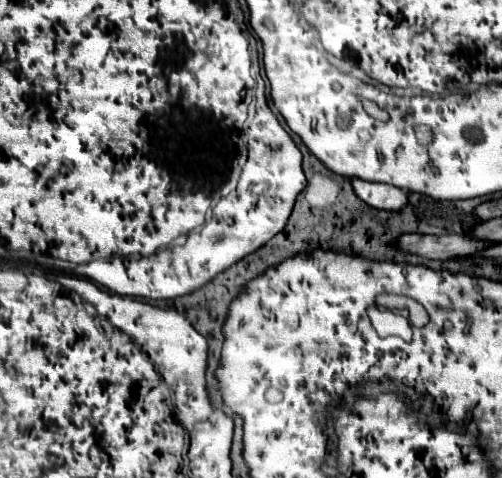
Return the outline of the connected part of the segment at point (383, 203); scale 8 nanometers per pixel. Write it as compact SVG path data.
M352 178L352 186L358 198L362 198L368 206L388 212L400 212L408 204L408 192L394 188L390 184L364 182L360 178Z

